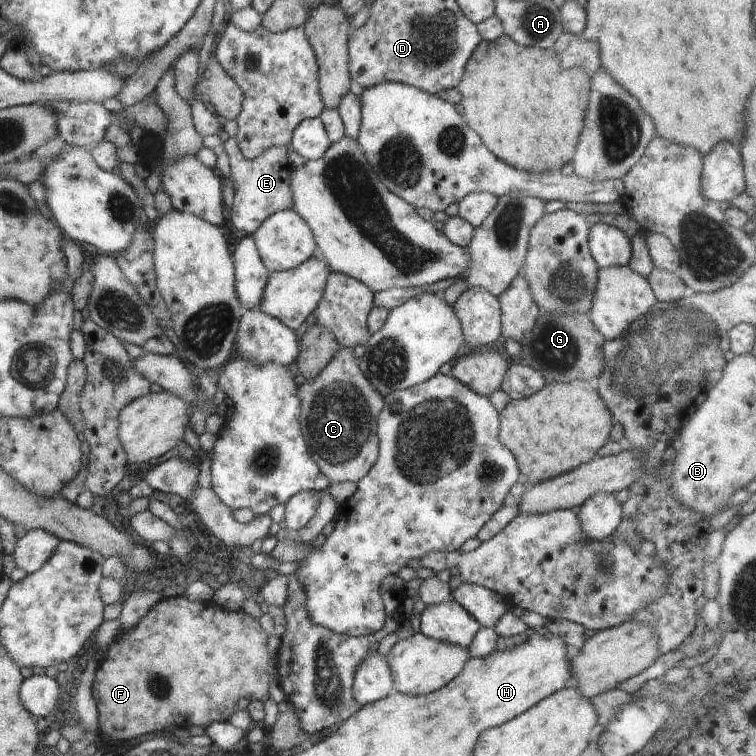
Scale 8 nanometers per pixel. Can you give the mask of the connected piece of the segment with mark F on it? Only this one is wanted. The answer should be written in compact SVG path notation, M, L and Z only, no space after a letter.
M184 594L160 599L136 626L121 631L100 661L92 686L100 730L113 742L125 743L158 730L168 734L178 726L206 728L213 722L228 721L240 698L265 703L270 698L270 684L281 680L278 662L266 647L268 638L260 623L243 610L226 610L212 601L196 602Z

